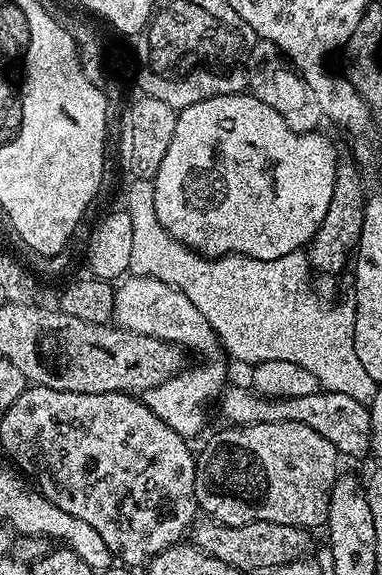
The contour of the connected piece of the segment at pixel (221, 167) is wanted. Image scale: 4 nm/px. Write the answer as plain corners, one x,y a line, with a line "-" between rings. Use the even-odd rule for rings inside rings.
246,91
244,93
232,93
231,95
219,95
215,99
203,99
191,107
180,110
175,123
175,135
171,135
171,144
167,146
167,155
163,155
163,163
159,163
157,173
152,177
153,199
155,201
155,215
159,217
159,223
179,243
202,257
210,259
214,257
250,257
251,259
279,259
283,255
291,255
304,250
313,240
319,223
323,223
323,215
327,215
327,207
331,205
331,195
335,191
335,179
337,178
337,166
339,159
333,155
328,141
320,137
320,132
297,133
281,115
271,107
267,107
260,99

